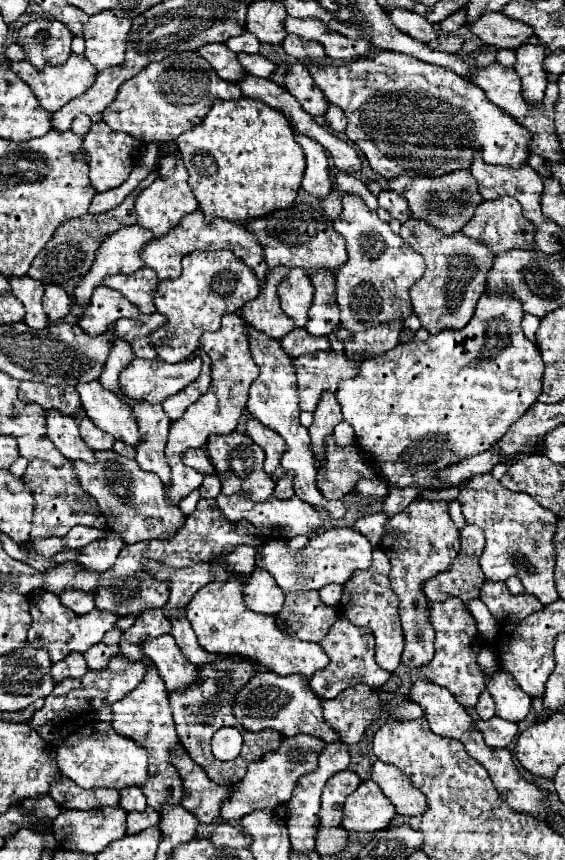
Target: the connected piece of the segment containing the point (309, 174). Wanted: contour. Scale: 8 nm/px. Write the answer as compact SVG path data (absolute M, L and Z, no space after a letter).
M296 133L296 141L306 153L306 173L302 179L302 189L318 199L324 199L332 191L332 181L328 173L328 157L320 143L312 141L306 135Z

